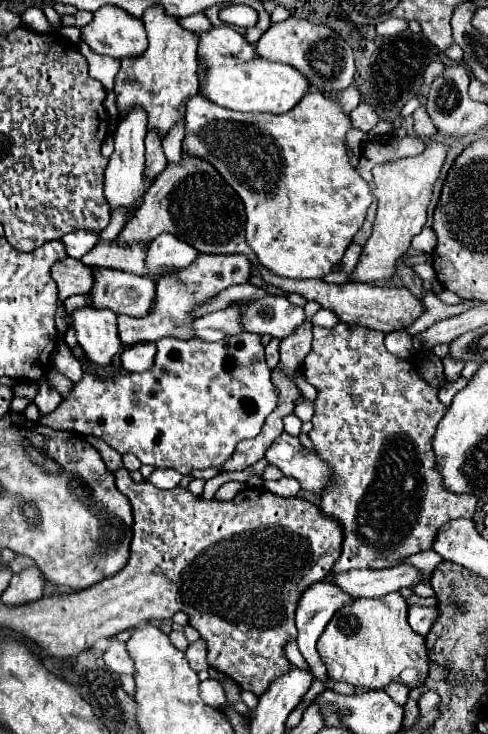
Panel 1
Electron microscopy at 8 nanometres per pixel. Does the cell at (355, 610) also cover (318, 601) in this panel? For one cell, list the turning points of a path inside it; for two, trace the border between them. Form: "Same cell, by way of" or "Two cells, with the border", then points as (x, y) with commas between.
Two cells, with the border (328, 681), (326, 668), (317, 650), (317, 642), (326, 630), (332, 617), (344, 605), (353, 601), (353, 598)

